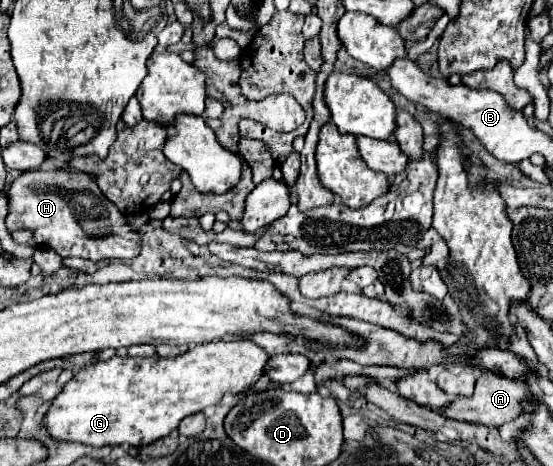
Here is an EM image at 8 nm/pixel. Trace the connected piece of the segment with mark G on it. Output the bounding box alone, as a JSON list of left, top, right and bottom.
[45,340,309,448]

